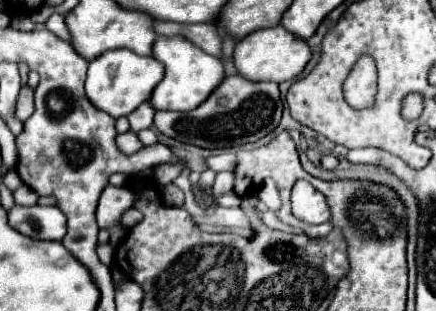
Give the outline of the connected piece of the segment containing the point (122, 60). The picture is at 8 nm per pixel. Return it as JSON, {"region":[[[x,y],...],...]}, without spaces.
{"region":[[[129,49],[105,51],[103,55],[99,55],[97,59],[93,59],[89,63],[85,91],[87,91],[89,101],[97,109],[101,109],[117,119],[117,117],[129,115],[143,101],[147,101],[151,97],[153,89],[157,87],[157,83],[163,79],[163,75],[165,75],[163,63],[157,61],[155,57],[141,57]]]}

